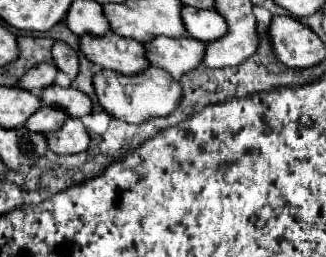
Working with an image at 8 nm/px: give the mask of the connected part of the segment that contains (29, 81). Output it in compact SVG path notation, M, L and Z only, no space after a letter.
M35 64L21 80L19 80L19 86L25 88L25 90L31 90L31 92L39 92L51 84L55 84L55 76L57 76L57 68L53 64Z

